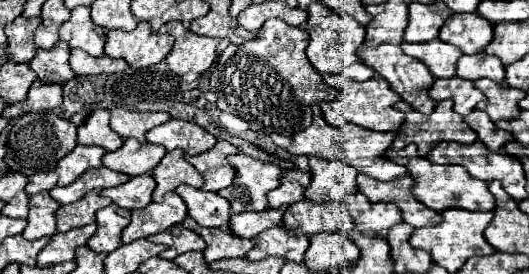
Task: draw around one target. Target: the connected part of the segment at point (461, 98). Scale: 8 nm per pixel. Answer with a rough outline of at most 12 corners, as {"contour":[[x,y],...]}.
{"contour":[[436,79],[430,97],[452,99],[454,111],[468,115],[484,95],[472,81]]}

